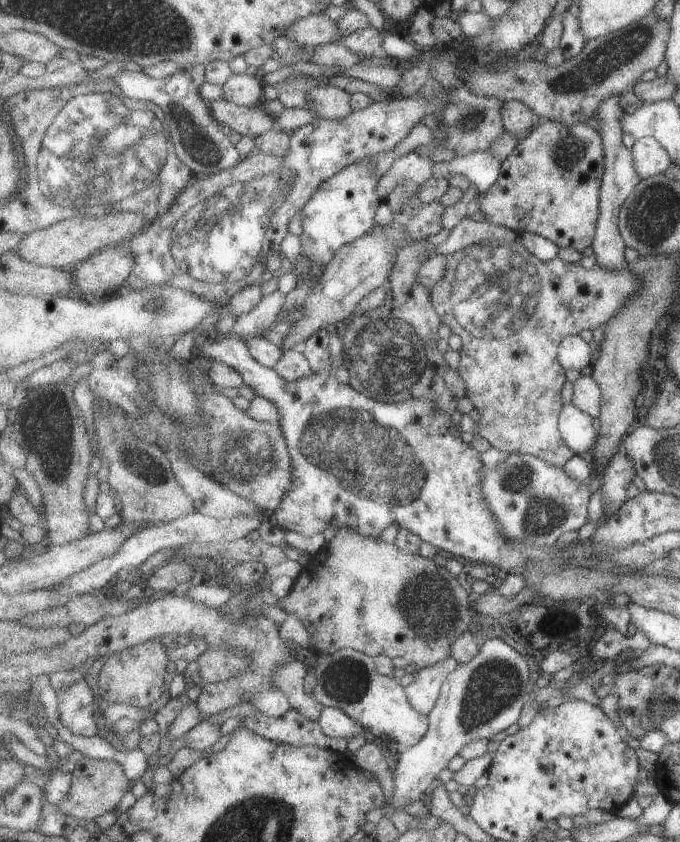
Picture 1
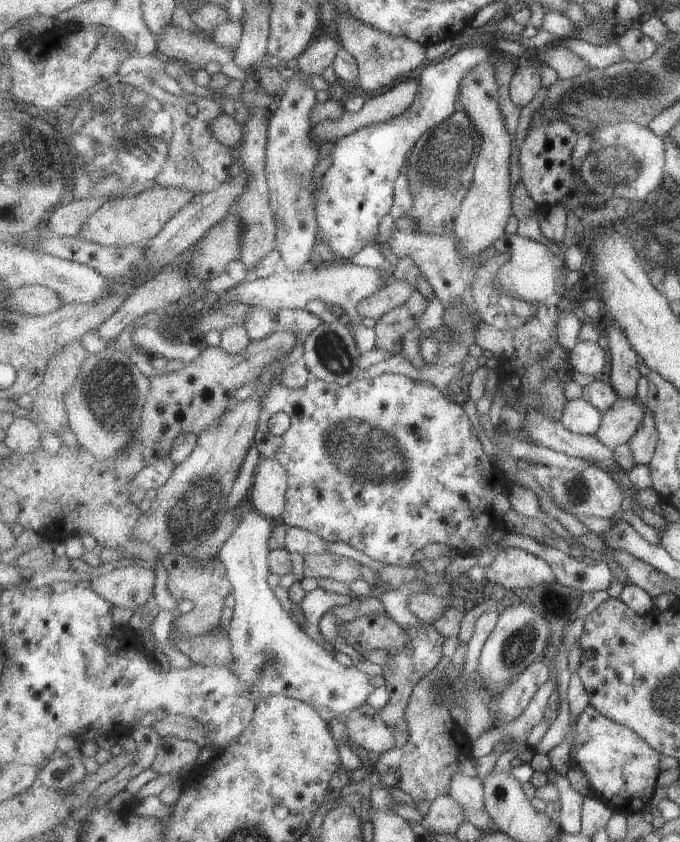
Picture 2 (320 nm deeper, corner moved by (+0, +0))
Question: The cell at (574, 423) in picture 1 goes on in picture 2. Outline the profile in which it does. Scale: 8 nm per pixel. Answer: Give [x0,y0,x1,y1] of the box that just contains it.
[562,396,605,435]

